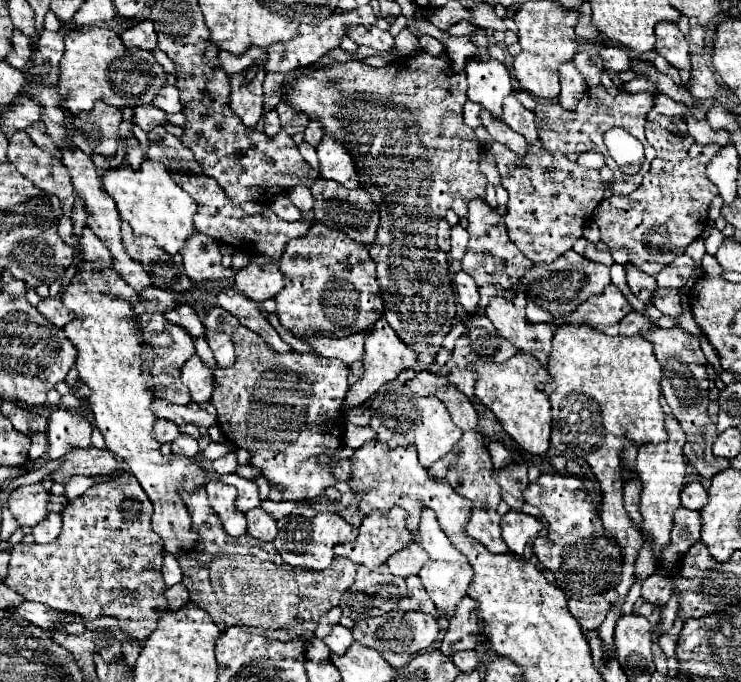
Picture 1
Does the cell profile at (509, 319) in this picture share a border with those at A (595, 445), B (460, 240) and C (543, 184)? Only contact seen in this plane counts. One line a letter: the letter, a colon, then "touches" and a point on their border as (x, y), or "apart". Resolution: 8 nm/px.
A: touches (551, 346)
B: apart
C: apart

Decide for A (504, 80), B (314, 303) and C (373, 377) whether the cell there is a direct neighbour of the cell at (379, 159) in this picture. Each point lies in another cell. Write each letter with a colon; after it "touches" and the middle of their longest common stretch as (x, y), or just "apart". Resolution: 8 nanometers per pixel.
A: touches (467, 84)
B: touches (378, 279)
C: touches (398, 335)

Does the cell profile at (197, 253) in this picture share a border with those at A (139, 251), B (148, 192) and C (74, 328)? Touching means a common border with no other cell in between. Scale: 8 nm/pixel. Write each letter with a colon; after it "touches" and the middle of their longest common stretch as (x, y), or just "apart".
A: touches (183, 270)
B: touches (186, 241)
C: apart

